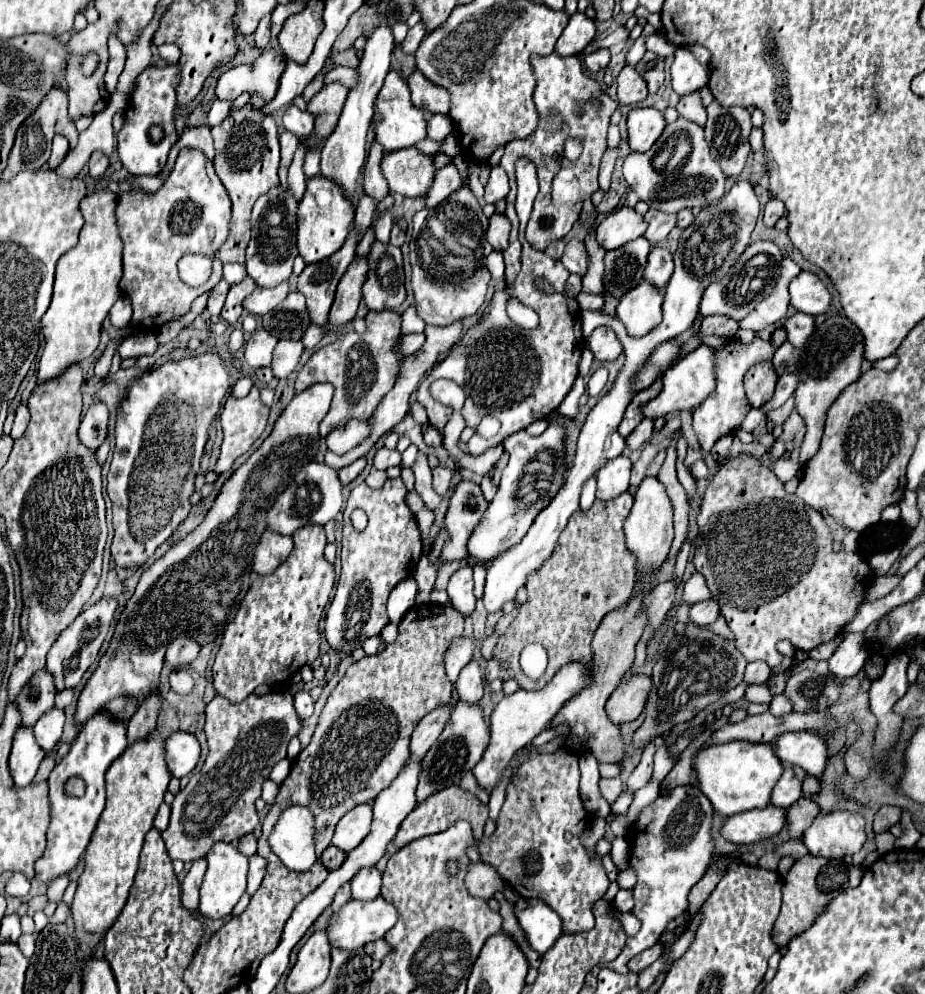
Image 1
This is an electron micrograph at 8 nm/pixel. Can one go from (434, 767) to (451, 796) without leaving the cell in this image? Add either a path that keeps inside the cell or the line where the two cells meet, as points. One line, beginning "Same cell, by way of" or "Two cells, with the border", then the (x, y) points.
Two cells, with the border (419, 802), (425, 801), (432, 793), (437, 793), (438, 791), (445, 789), (446, 787), (450, 787), (450, 785), (460, 784)

